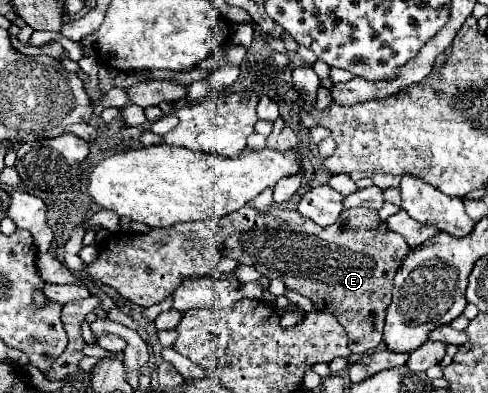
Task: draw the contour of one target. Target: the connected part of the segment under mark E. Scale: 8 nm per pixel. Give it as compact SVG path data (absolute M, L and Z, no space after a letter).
M246 204L244 208L232 212L230 216L210 220L208 224L216 236L222 256L252 266L266 278L282 280L286 288L292 288L302 296L310 298L316 308L340 316L340 324L348 332L348 348L352 354L362 356L368 350L376 350L382 344L384 312L392 300L392 278L400 268L404 256L410 252L410 248L408 244L404 244L404 238L400 234L386 230L386 222L378 218L376 210L368 208L344 210L332 226L324 228L300 216L296 210L272 206L270 210L260 212Z

